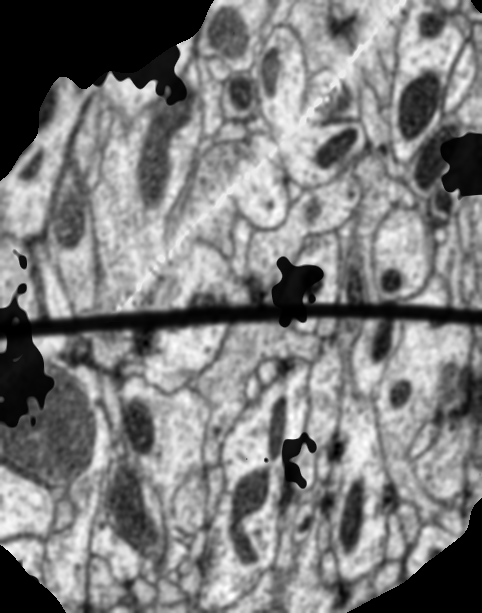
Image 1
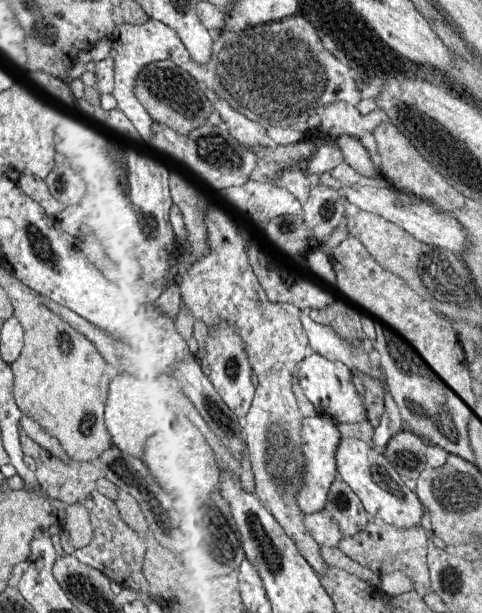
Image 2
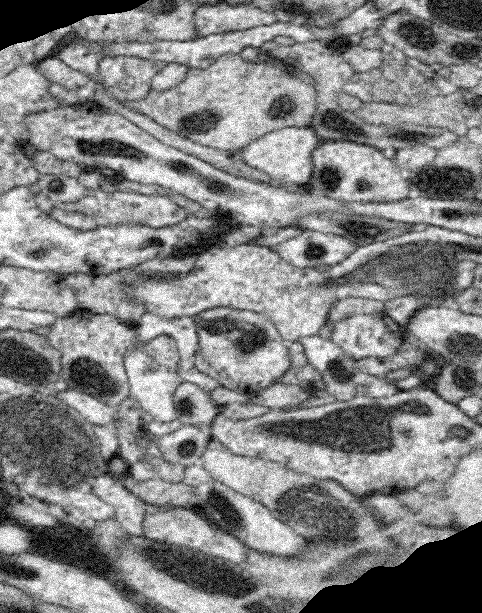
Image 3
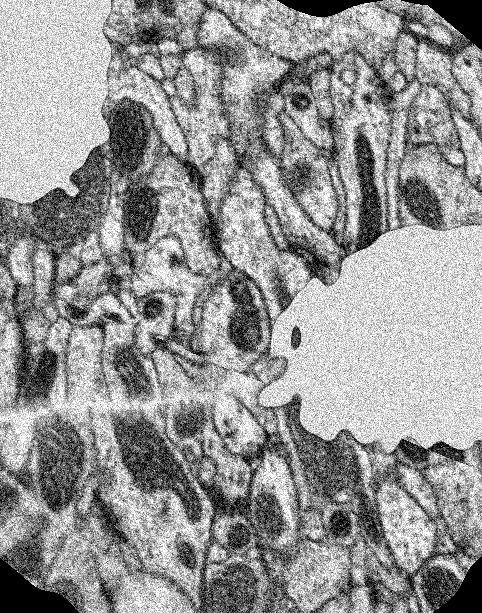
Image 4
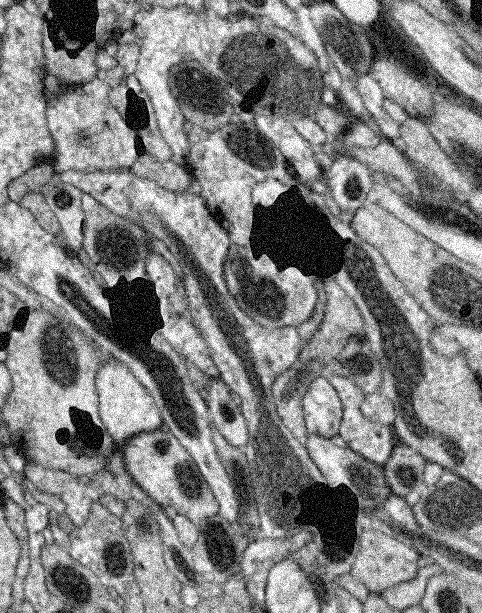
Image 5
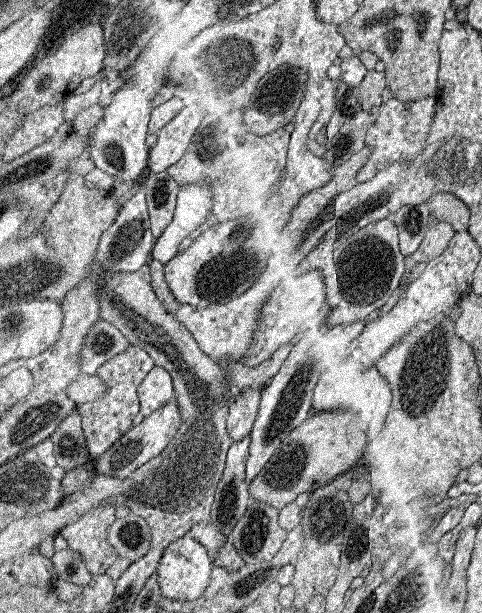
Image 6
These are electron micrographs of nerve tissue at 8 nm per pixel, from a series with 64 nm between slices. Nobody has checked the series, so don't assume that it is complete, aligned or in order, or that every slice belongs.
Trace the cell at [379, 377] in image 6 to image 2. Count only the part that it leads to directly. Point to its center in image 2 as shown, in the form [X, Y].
[134, 415]

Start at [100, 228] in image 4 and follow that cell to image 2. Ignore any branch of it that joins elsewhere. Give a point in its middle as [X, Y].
[252, 134]

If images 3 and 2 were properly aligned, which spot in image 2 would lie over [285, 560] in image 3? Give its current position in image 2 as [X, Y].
[481, 236]

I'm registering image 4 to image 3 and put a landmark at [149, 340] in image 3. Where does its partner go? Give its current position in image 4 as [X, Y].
[200, 242]

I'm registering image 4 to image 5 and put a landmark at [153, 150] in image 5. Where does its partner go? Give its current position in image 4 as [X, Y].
[204, 144]

